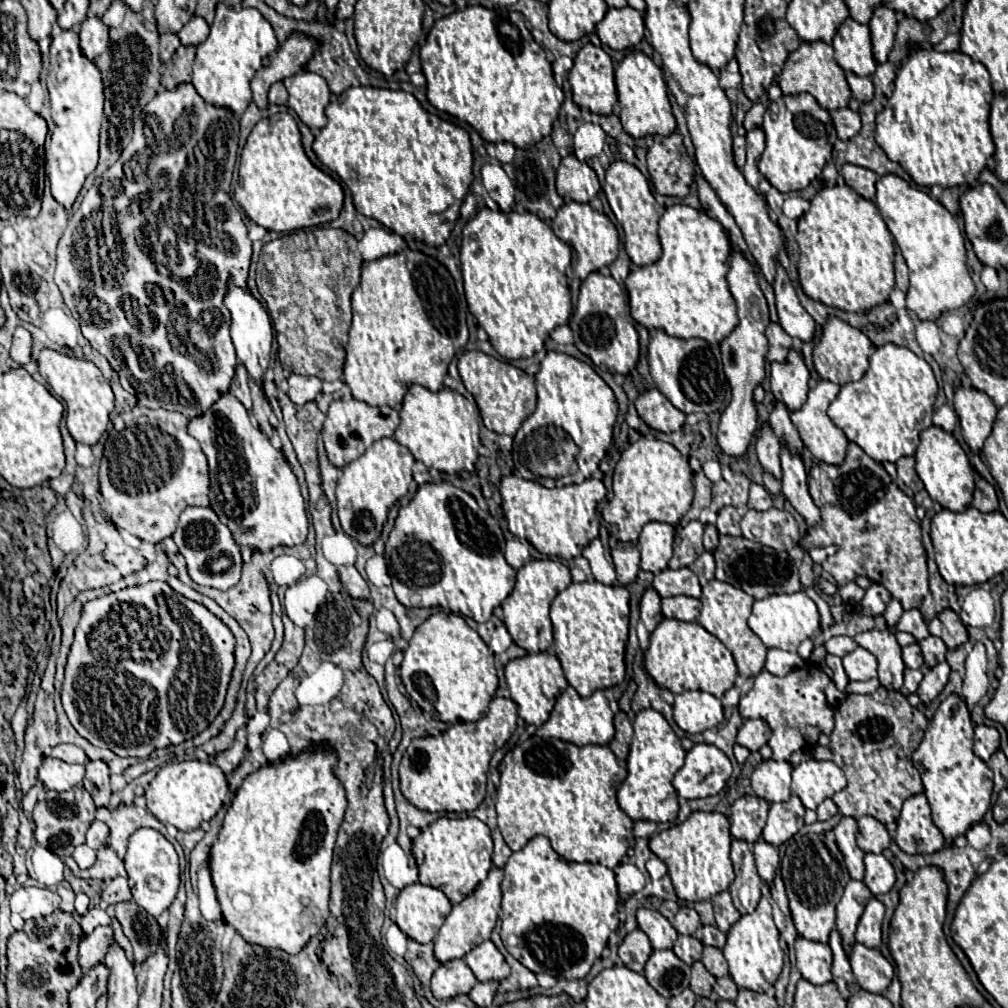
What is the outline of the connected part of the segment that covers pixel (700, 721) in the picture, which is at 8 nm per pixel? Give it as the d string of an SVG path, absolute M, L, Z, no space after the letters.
M684 691L674 695L674 721L686 733L714 729L724 719L720 699L702 691Z

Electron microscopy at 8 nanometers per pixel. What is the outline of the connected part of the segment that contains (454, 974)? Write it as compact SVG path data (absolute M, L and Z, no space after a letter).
M454 959L440 965L432 975L432 993L436 999L452 999L462 993L470 993L476 985L476 977L464 959Z

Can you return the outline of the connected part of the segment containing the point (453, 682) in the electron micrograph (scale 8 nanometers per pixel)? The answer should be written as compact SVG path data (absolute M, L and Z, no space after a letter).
M444 611L430 615L414 631L404 651L400 679L406 697L442 723L480 721L488 713L494 691L498 689L494 653L460 615Z

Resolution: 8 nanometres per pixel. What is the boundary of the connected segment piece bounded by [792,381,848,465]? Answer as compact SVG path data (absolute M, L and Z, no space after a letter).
M818 381L810 393L808 393L808 401L804 403L804 407L800 411L794 411L792 413L792 423L794 427L798 429L806 449L822 463L828 463L828 465L840 465L844 459L846 459L846 449L848 449L848 439L846 435L830 421L828 417L828 407L832 403L832 399L836 399L840 391L840 385L836 383L830 383L830 381Z

